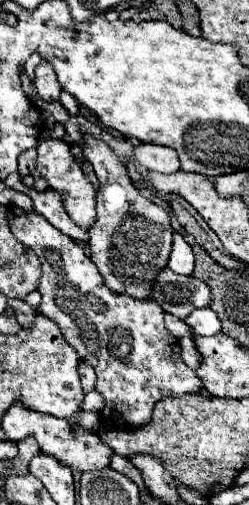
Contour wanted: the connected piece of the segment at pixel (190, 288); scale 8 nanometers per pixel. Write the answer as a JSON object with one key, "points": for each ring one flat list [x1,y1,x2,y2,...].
{"points":[[163,268,155,278,149,298,157,302,163,312,177,318,187,318,191,310,209,306,211,290,207,290,207,284,191,276,179,276,169,268]]}

